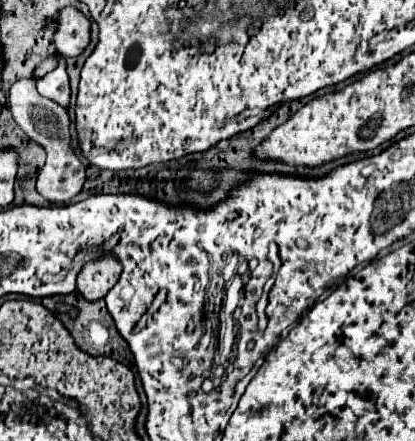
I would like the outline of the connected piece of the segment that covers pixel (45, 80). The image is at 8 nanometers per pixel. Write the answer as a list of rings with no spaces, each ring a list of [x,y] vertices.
[[[56,55],[56,67],[48,75],[42,75],[36,79],[36,87],[42,97],[54,99],[62,107],[68,105],[70,82],[68,73],[66,73],[66,59],[62,55]]]

